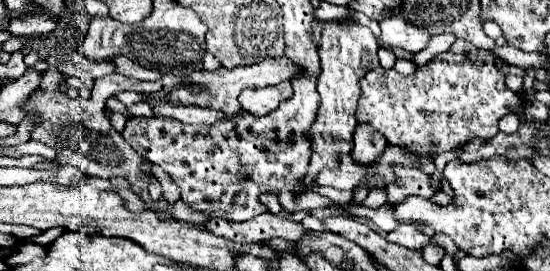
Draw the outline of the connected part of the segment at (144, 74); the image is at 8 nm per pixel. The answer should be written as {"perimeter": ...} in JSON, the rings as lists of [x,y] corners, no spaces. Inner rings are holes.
{"perimeter":[[[122,55],[114,57],[114,62],[118,73],[126,75],[126,77],[132,77],[132,79],[140,79],[140,81],[156,81],[162,77],[160,71],[150,71],[150,69],[144,69],[142,65],[134,63],[132,59],[124,57]]]}

